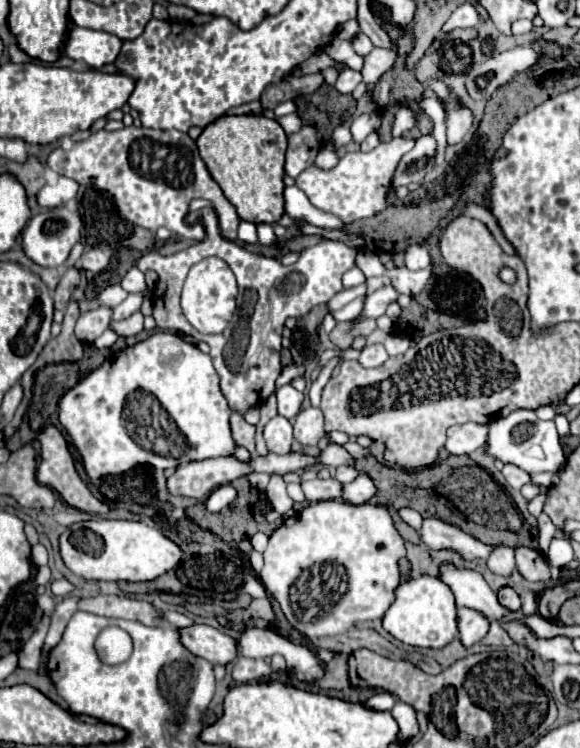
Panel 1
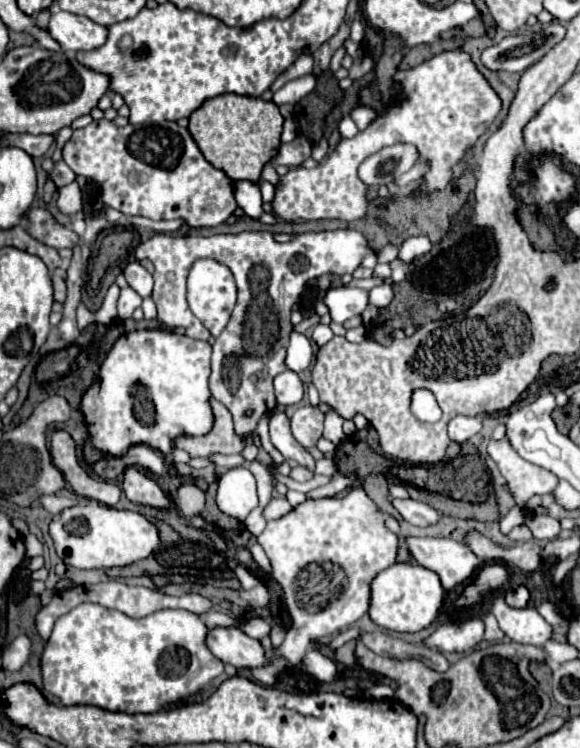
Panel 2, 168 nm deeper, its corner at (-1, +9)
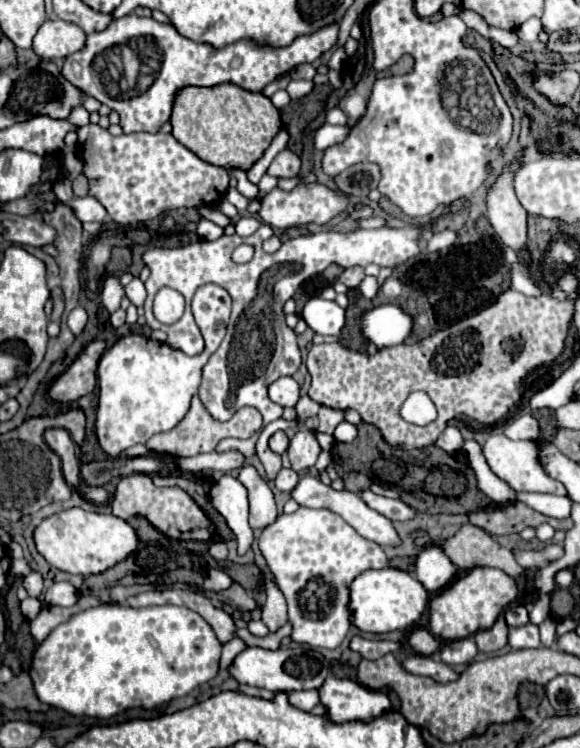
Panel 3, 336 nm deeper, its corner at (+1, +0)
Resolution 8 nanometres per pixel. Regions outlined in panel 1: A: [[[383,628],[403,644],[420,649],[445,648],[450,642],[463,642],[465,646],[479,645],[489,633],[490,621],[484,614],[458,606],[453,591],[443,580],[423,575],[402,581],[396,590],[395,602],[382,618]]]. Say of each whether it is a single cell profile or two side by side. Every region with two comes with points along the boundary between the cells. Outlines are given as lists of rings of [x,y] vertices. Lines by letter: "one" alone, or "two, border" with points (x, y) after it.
A: two, border (458, 609), (458, 624), (458, 639)

